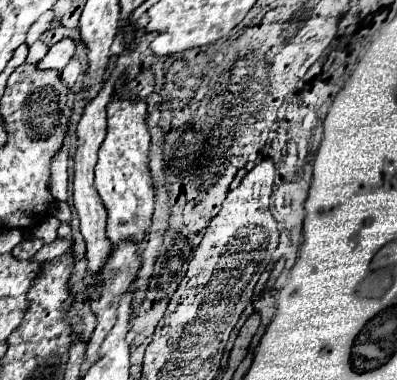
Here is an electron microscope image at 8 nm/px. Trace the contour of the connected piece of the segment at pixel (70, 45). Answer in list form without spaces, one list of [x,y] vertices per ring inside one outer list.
[[[65,37],[65,39],[57,41],[49,49],[49,53],[37,63],[37,67],[39,69],[57,69],[57,71],[63,71],[63,67],[69,63],[73,53],[75,53],[75,41],[71,37]]]

